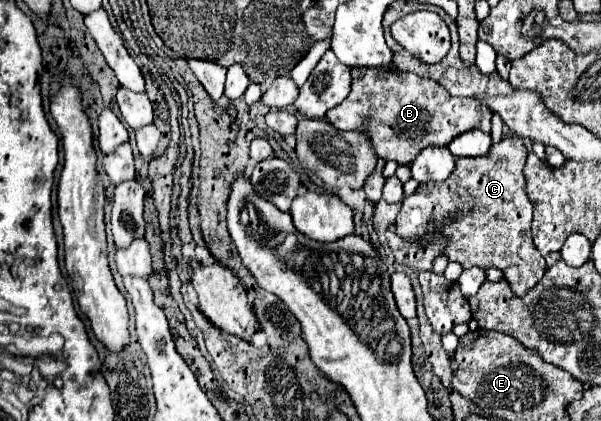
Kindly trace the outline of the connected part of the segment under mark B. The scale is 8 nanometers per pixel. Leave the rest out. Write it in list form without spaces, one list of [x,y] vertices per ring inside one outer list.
[[[393,64],[381,68],[353,68],[353,82],[349,96],[331,108],[325,116],[339,130],[367,130],[371,132],[373,148],[379,158],[395,160],[409,166],[417,154],[427,146],[447,146],[455,136],[479,128],[483,118],[483,132],[491,132],[493,112],[479,104],[479,100],[455,98],[441,84],[421,78],[411,72],[401,72]]]

